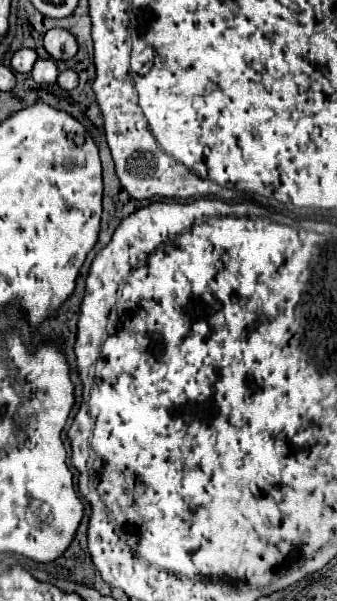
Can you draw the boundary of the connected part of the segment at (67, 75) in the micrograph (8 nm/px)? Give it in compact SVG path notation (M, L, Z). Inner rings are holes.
M66 69L58 75L58 85L64 89L76 89L78 87L78 75L72 69Z

